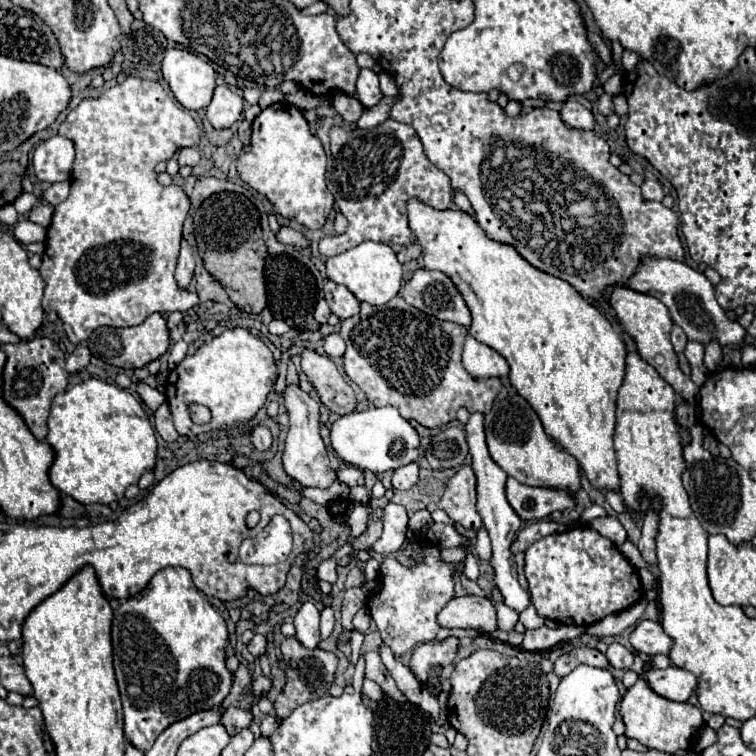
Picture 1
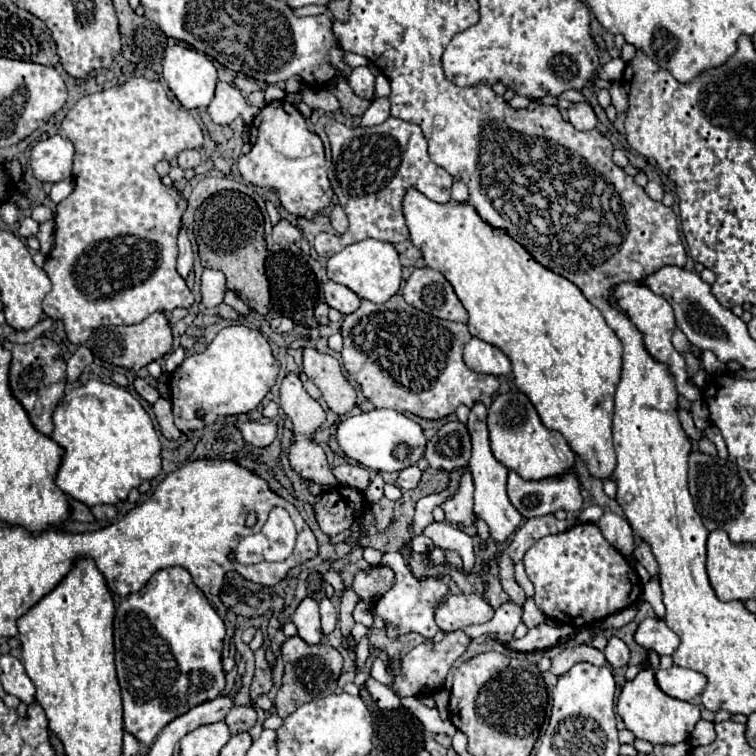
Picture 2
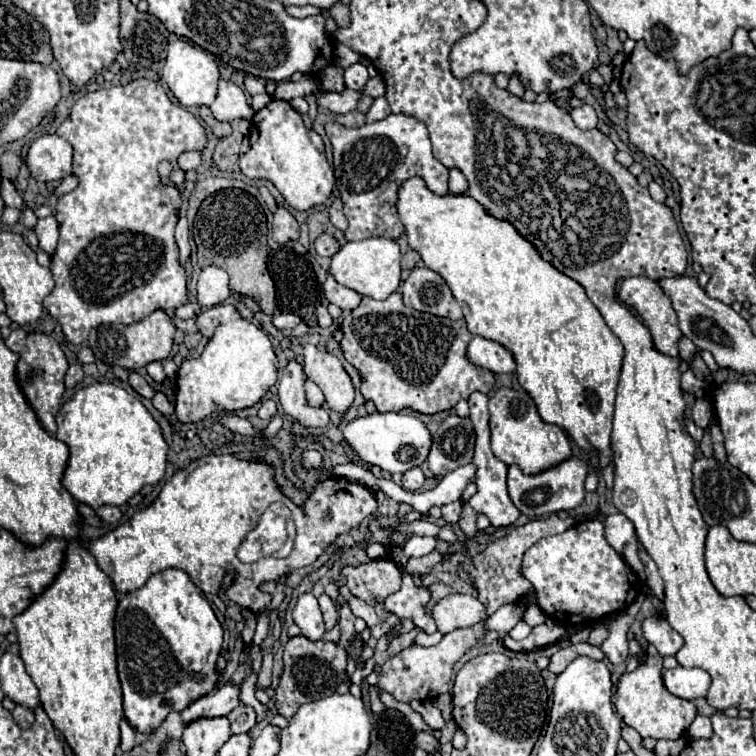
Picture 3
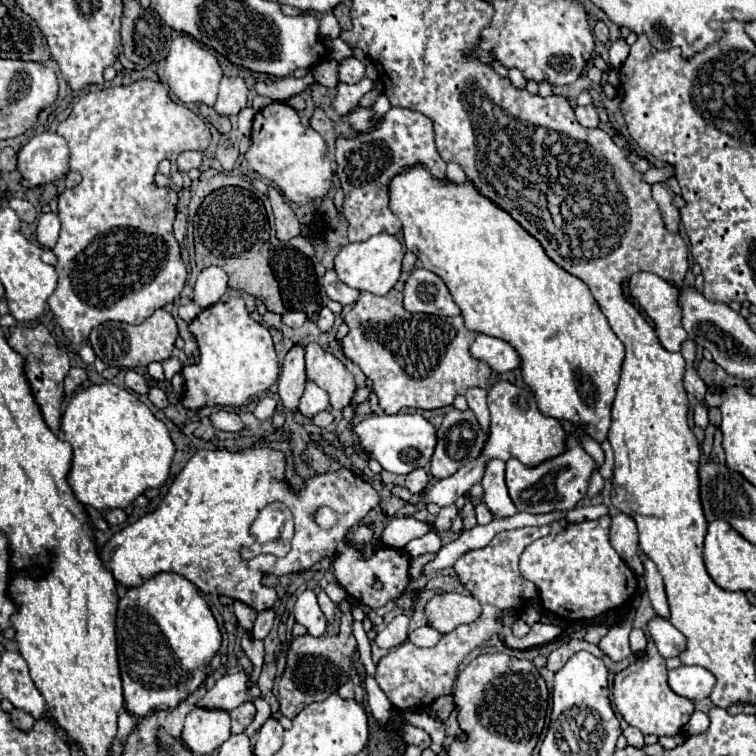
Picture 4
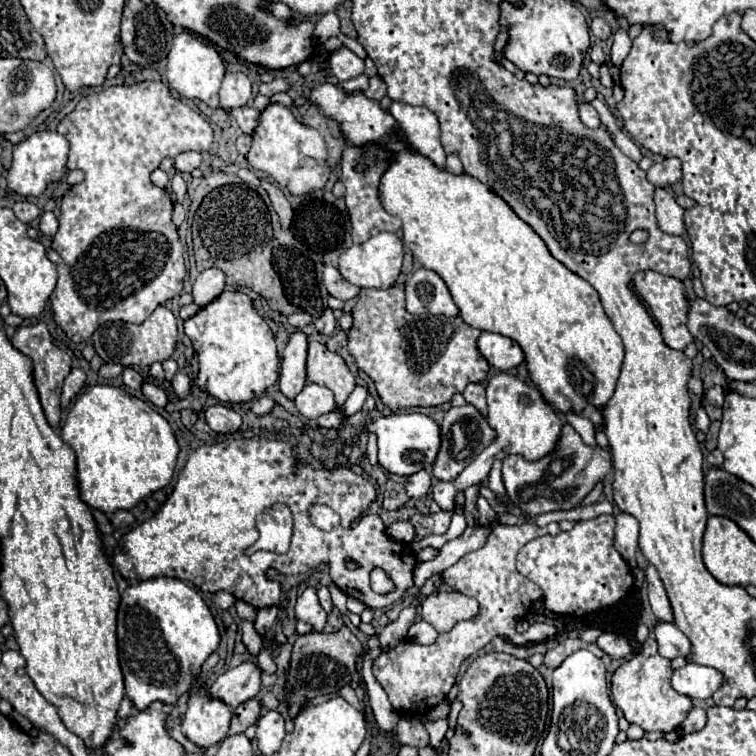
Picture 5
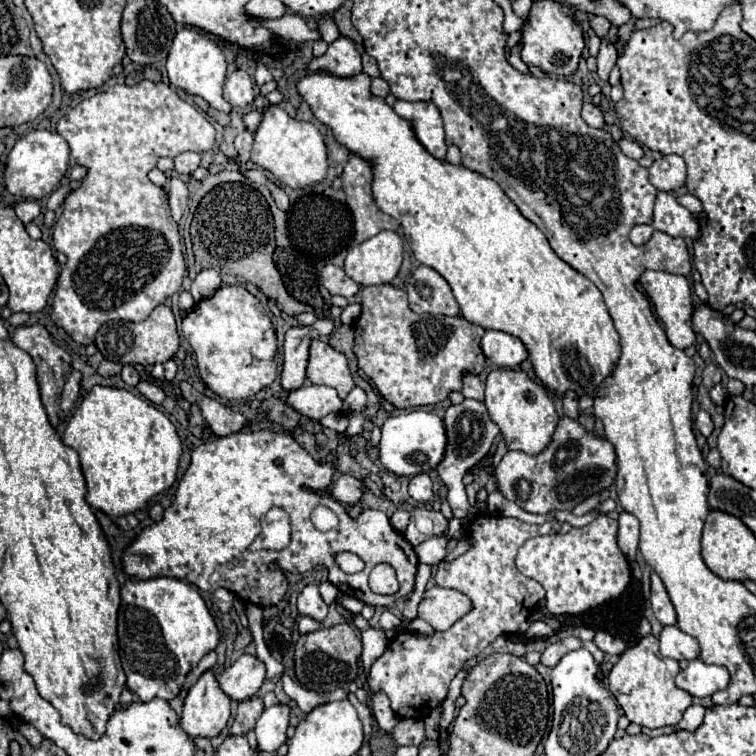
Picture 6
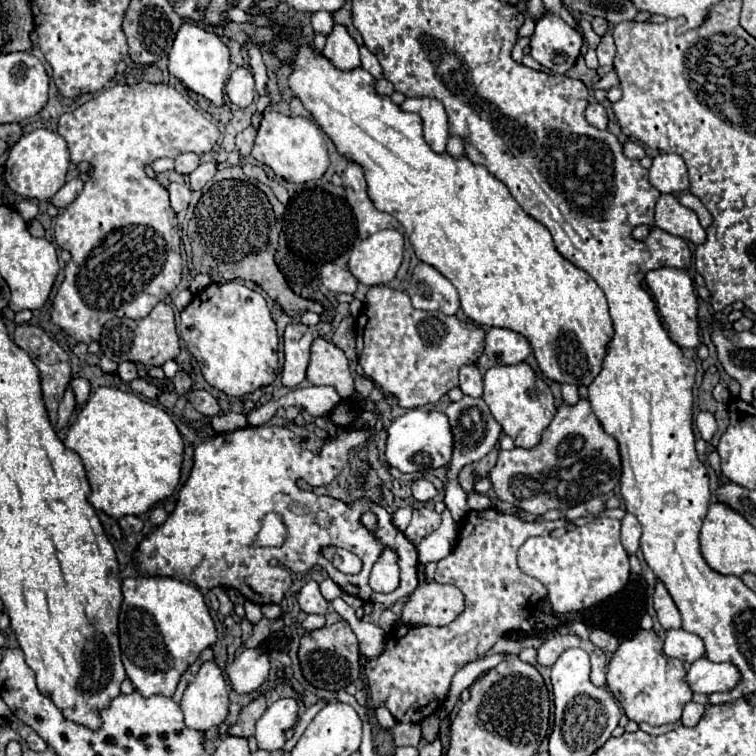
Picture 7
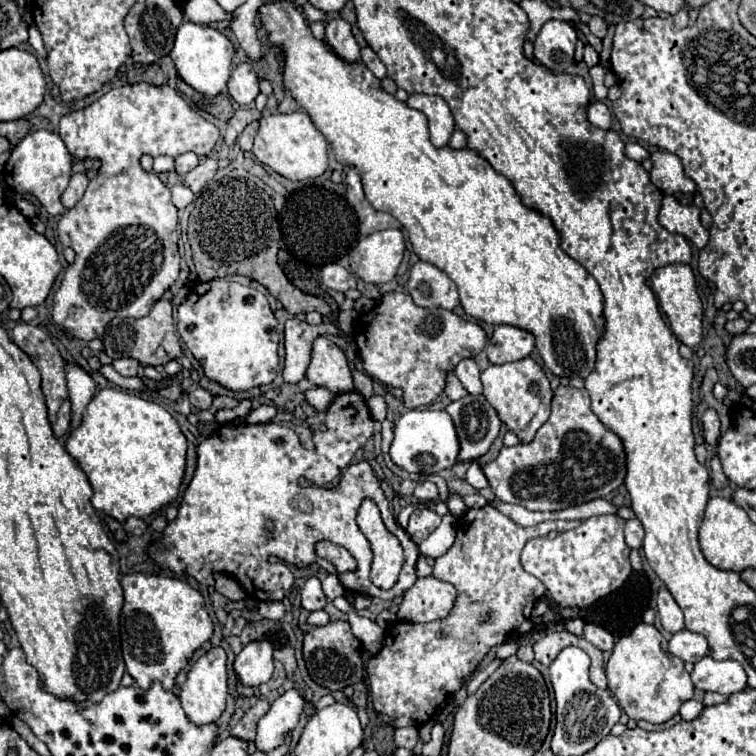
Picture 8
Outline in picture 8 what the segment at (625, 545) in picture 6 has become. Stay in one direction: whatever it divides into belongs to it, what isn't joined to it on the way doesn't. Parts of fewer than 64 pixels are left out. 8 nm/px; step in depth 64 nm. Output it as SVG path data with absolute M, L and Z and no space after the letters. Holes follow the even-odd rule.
M628 520L626 522L626 544L630 546L630 548L640 548L642 546L642 540L644 540L644 526L640 524L640 520Z

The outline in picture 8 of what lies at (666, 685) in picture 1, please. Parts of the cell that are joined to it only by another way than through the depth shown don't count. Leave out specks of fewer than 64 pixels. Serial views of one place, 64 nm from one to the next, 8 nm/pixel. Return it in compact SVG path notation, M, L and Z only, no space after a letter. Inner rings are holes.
M712 656L696 662L692 672L692 682L704 692L720 692L730 696L744 690L748 676L738 660L714 660Z

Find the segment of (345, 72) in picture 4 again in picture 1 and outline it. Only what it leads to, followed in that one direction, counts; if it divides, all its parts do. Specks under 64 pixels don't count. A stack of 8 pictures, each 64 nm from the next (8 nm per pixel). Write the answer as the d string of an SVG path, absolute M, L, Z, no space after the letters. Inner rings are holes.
M368 68L360 70L360 76L356 80L356 96L366 108L376 106L380 102L382 92L378 86L378 74L376 72L372 72Z

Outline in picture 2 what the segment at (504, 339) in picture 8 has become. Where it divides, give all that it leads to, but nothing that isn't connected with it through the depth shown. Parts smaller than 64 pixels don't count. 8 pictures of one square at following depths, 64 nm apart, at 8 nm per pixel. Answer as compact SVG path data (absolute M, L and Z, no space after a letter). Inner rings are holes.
M472 338L464 346L464 362L474 372L482 372L482 374L504 376L504 374L512 372L510 358L500 348L488 344L480 338Z

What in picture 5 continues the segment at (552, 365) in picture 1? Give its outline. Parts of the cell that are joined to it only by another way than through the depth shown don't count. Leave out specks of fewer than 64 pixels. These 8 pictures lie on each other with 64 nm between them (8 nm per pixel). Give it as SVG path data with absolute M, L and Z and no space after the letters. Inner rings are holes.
M322 82L312 88L308 100L320 110L322 116L340 124L340 132L350 144L376 144L390 154L390 164L380 178L380 200L384 210L402 220L406 246L424 268L434 270L446 282L464 322L472 328L498 332L518 342L528 360L532 382L538 386L544 400L554 406L554 410L566 412L574 408L580 412L586 404L596 408L604 406L616 388L624 360L624 346L622 338L606 316L594 286L560 264L548 252L548 246L534 232L534 228L520 220L506 200L494 194L492 188L474 176L452 174L444 168L436 168L436 164L432 164L426 156L412 152L408 142L398 132L394 116L384 110L378 100L366 98L364 92L344 92L342 86L334 86L332 82Z

